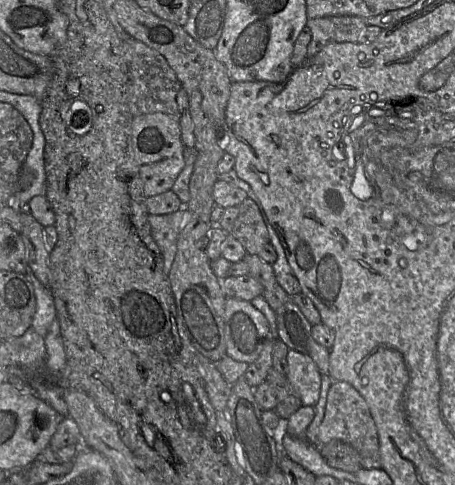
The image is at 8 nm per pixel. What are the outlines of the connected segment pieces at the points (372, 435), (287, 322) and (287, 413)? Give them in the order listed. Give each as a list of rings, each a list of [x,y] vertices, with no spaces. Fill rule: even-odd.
[[[332,382],[327,395],[324,418],[318,430],[318,439],[319,445],[331,440],[340,440],[351,445],[360,455],[361,468],[382,467],[376,424],[365,399],[348,382]]]
[[[288,298],[277,310],[277,335],[289,349],[308,355],[320,374],[329,375],[330,349],[320,345],[312,336],[312,325],[299,307]]]
[[[272,367],[268,371],[265,381],[275,392],[276,406],[274,411],[281,420],[287,420],[302,406],[299,395],[289,383],[286,375],[279,373]]]

